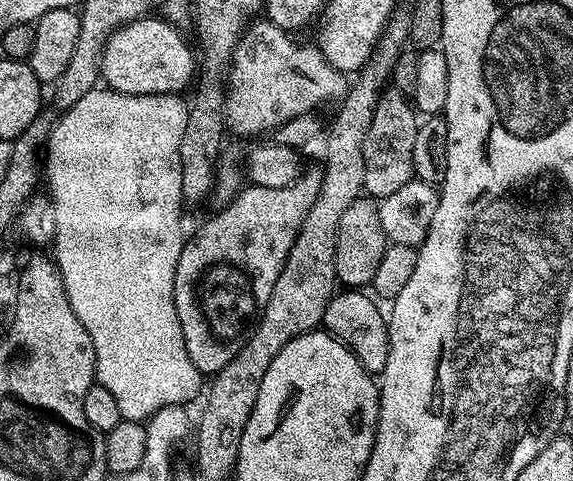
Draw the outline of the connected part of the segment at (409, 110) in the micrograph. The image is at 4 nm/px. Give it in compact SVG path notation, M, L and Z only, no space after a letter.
M394 86L384 87L377 98L377 106L373 110L373 122L369 122L369 130L365 134L365 182L363 190L366 195L382 198L401 190L414 177L413 170L413 141L417 139L417 130L421 123L415 111L415 105L409 99L408 93Z

